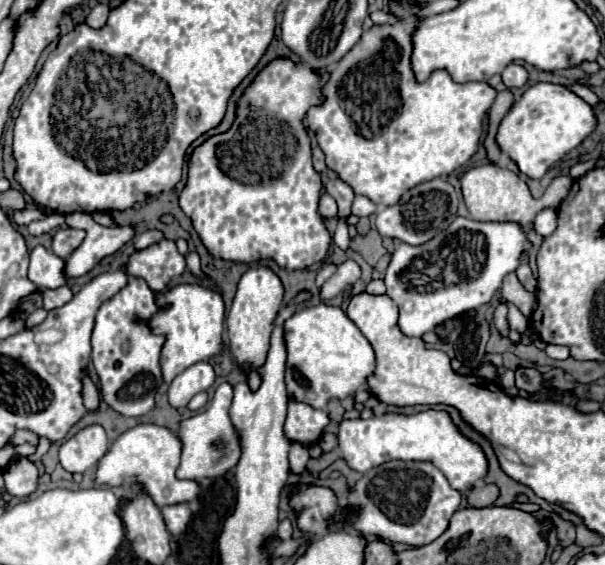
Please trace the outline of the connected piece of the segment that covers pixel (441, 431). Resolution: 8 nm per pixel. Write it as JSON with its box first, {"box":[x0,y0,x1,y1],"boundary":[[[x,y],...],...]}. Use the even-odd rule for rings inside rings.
{"box":[338,409,488,491],"boundary":[[[428,409],[408,417],[388,413],[388,415],[370,417],[370,419],[362,419],[362,417],[342,419],[338,427],[338,439],[340,439],[338,447],[342,451],[344,461],[348,463],[350,469],[360,473],[392,459],[430,461],[446,475],[452,487],[456,487],[458,491],[464,491],[468,485],[482,481],[488,469],[482,449],[458,433],[458,429],[452,425],[446,411]]]}

